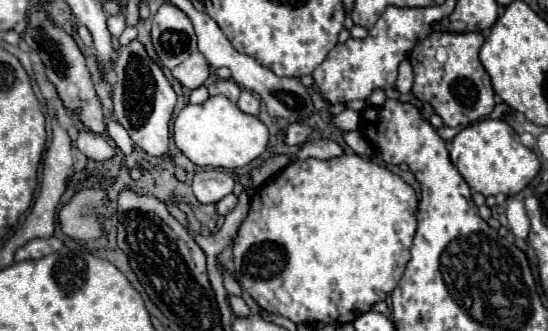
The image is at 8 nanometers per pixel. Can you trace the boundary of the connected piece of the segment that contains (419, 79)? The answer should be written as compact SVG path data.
M433 32L423 42L419 42L409 56L409 62L415 72L413 96L421 102L431 104L433 110L445 122L445 126L467 126L477 118L489 116L495 106L495 94L489 82L489 74L485 72L477 56L483 42L485 38L481 32L461 32L461 34Z

